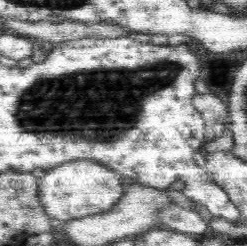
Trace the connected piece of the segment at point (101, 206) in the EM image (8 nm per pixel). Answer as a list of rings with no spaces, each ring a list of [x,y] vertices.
[[[76,160],[49,169],[39,178],[38,193],[40,204],[48,218],[64,222],[84,216],[99,214],[113,208],[124,196],[123,176],[94,160]]]

